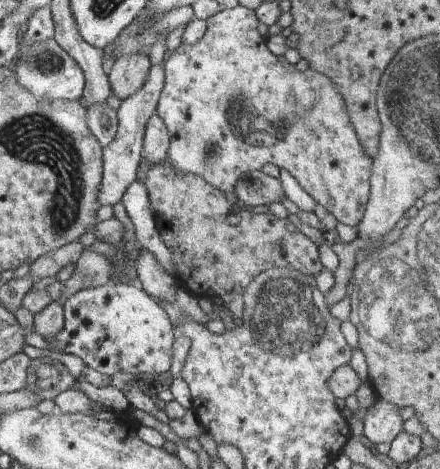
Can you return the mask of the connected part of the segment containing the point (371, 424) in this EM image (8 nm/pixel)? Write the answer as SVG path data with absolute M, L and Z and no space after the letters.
M375 401L374 408L364 418L364 441L375 446L380 442L395 440L401 434L405 422L398 409L392 402Z

